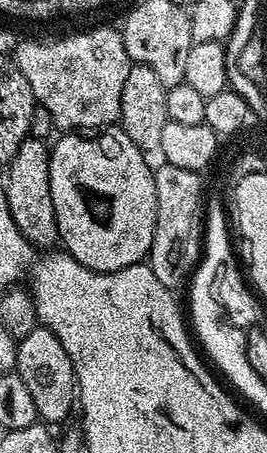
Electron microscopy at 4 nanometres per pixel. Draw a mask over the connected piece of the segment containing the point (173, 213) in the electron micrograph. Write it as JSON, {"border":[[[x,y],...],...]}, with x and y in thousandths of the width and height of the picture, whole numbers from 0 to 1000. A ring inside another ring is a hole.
{"border":[[[622,360],[599,362],[599,366],[599,373],[577,375],[581,411],[588,413],[588,492],[573,510],[558,583],[573,607],[588,607],[588,616],[603,616],[618,636],[670,642],[670,636],[685,638],[712,623],[719,605],[760,565],[768,494],[760,424],[768,424],[768,408],[738,397],[738,386],[723,375],[697,375]]]}

